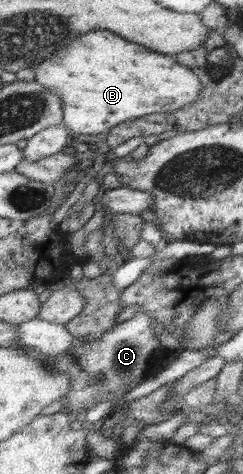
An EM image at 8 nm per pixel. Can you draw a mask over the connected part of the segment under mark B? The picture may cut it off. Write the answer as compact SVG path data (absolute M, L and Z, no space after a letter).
M104 29L81 33L32 70L37 83L59 95L65 126L88 139L123 121L179 110L196 102L203 88L199 77L174 57L145 49Z

